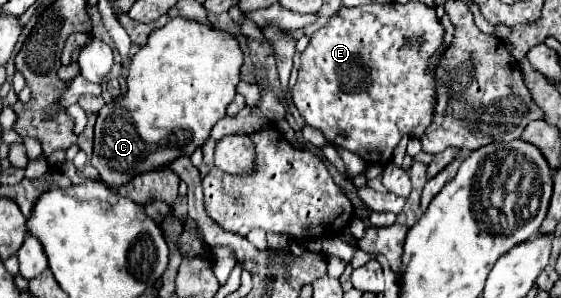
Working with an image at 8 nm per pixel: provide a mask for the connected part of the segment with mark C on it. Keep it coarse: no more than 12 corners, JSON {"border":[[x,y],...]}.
{"border":[[174,18],[130,60],[90,164],[112,188],[192,154],[236,96],[236,36]]}

